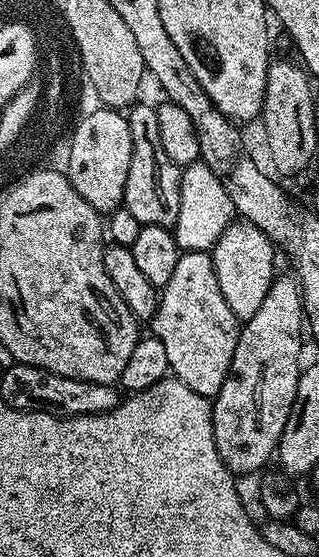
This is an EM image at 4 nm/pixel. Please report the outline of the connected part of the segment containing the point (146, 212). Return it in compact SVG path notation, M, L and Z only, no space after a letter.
M136 104L127 114L129 136L133 140L133 156L129 160L129 180L125 180L123 206L143 226L174 227L177 212L181 209L181 168L169 160L165 147L161 145L161 131L157 125L157 109L154 105Z

